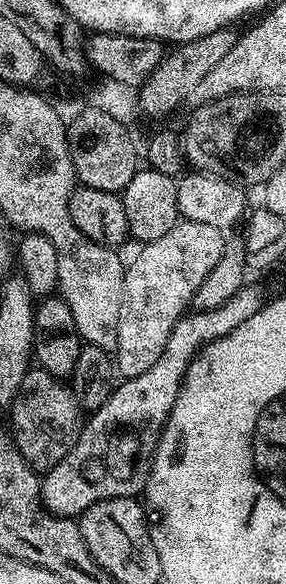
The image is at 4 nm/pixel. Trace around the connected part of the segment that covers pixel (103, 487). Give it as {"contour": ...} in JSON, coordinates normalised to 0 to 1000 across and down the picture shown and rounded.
{"contour":[[[885,485],[850,488],[797,519],[769,519],[752,529],[699,529],[654,534],[601,560],[601,574],[587,574],[587,587],[573,587],[573,601],[559,601],[559,615],[503,635],[503,642],[444,646],[423,656],[402,658],[399,675],[364,690],[364,697],[325,702],[308,719],[287,729],[287,743],[266,752],[252,772],[196,793],[196,800],[157,805],[143,818],[147,870],[189,880],[192,885],[241,885],[269,889],[287,884],[294,873],[332,865],[339,858],[388,858],[409,851],[479,853],[507,846],[510,829],[524,818],[524,795],[538,789],[538,776],[552,771],[552,753],[566,750],[566,733],[594,714],[601,697],[615,690],[615,676],[636,661],[643,642],[657,628],[678,618],[692,601],[731,591],[734,586],[797,574],[797,567],[825,567],[839,553],[881,546],[895,533],[927,526],[937,509],[916,503],[916,495]]]}

